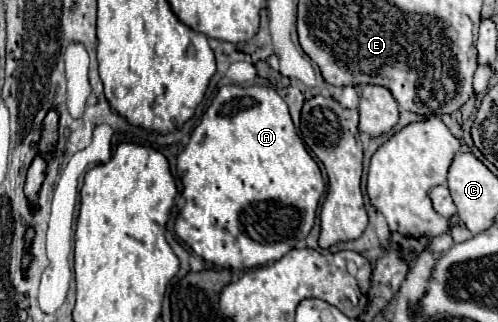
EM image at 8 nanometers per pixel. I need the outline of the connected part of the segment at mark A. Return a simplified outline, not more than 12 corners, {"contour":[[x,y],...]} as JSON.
{"contour":[[223,86],[177,158],[175,234],[247,270],[325,182],[285,100]]}

